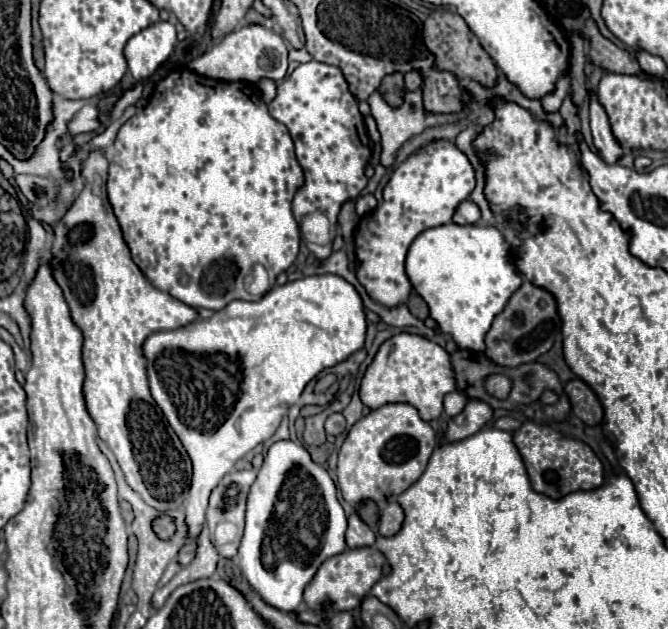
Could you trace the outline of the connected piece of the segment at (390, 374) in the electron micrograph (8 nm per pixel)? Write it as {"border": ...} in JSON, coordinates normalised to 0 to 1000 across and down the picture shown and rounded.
{"border":[[[596,529],[569,548],[563,568],[542,599],[536,628],[542,641],[554,650],[566,650],[578,641],[614,641],[626,650],[635,669],[644,669],[659,663],[659,657],[665,653],[662,634],[680,618],[683,612],[674,564],[656,545],[632,533]]]}

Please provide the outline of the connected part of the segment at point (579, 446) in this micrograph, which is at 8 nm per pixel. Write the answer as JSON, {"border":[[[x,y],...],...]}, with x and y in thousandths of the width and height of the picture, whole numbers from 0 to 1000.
{"border":[[[784,672],[775,685],[769,685],[769,704],[784,730],[793,768],[805,784],[814,784],[826,793],[838,793],[850,784],[892,777],[904,768],[901,736],[889,723],[889,717],[877,704],[844,695],[841,688],[829,685],[826,679]]]}

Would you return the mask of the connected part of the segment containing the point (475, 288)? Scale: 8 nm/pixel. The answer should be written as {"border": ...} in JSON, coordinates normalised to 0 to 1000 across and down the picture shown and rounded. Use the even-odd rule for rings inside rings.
{"border":[[[668,355],[632,367],[608,405],[608,437],[623,466],[641,482],[644,504],[689,555],[725,558],[725,533],[737,507],[754,491],[781,444],[763,409],[766,390],[731,358]]]}

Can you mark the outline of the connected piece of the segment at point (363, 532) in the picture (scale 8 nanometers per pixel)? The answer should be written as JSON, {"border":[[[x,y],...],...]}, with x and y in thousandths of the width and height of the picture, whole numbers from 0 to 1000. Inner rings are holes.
{"border":[[[527,816],[521,822],[521,844],[518,844],[521,870],[551,870],[560,866],[560,860],[563,851],[557,847],[557,841],[533,816]]]}

